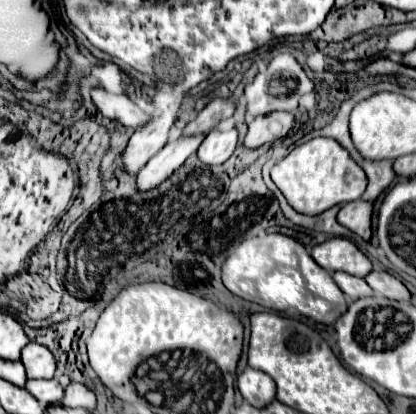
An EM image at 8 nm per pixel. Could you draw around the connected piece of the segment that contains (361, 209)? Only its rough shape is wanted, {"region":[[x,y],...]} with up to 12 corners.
{"region":[[345,203],[337,221],[371,239],[373,203]]}

